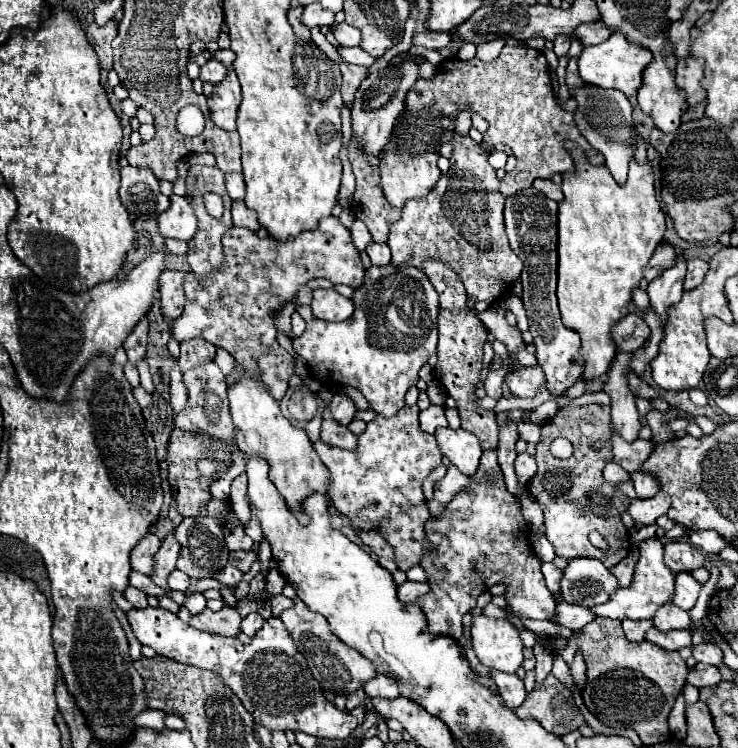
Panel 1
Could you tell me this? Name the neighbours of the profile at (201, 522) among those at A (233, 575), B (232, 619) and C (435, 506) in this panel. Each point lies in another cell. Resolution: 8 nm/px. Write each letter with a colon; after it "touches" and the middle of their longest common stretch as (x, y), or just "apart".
A: touches (219, 569)
B: apart
C: apart

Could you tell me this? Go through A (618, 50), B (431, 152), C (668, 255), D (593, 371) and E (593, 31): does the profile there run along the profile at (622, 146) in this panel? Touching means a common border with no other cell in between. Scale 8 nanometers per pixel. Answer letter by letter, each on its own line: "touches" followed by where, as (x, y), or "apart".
A: touches (608, 88)
B: touches (586, 140)
C: apart
D: touches (612, 174)
E: apart

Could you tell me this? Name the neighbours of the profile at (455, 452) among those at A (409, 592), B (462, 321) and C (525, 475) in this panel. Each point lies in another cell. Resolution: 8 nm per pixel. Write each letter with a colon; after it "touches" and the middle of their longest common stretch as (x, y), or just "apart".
A: apart
B: touches (475, 436)
C: apart

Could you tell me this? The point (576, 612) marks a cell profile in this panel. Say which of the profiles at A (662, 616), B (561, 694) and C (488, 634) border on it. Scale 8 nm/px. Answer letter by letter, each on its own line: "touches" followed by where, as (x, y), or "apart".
A: apart
B: apart
C: apart

